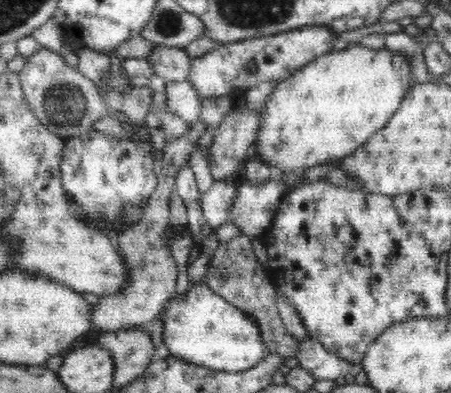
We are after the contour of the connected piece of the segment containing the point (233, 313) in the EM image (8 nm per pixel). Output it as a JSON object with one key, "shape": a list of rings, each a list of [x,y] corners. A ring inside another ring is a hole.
{"shape":[[[206,283],[191,286],[186,295],[174,293],[165,304],[163,342],[169,354],[195,365],[225,372],[243,372],[267,355],[261,330],[251,316],[215,294]]]}

